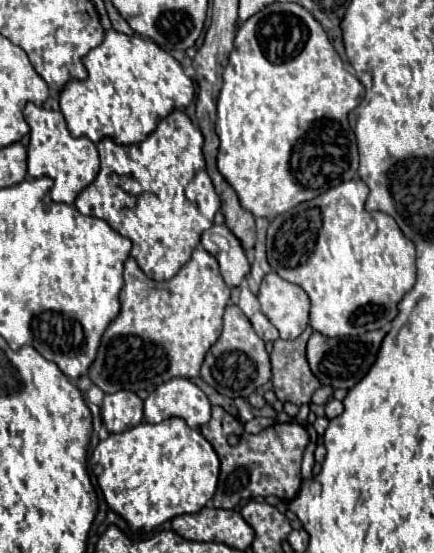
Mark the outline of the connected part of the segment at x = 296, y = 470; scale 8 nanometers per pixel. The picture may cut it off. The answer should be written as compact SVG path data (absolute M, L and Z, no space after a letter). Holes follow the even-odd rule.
M213 407L211 413L211 421L201 427L201 433L213 445L221 461L221 475L213 505L221 509L235 509L241 501L267 495L275 495L285 503L293 501L301 489L301 459L309 443L305 427L299 423L275 423L259 435L249 435L223 407ZM229 435L237 435L239 443L231 447L227 443Z

